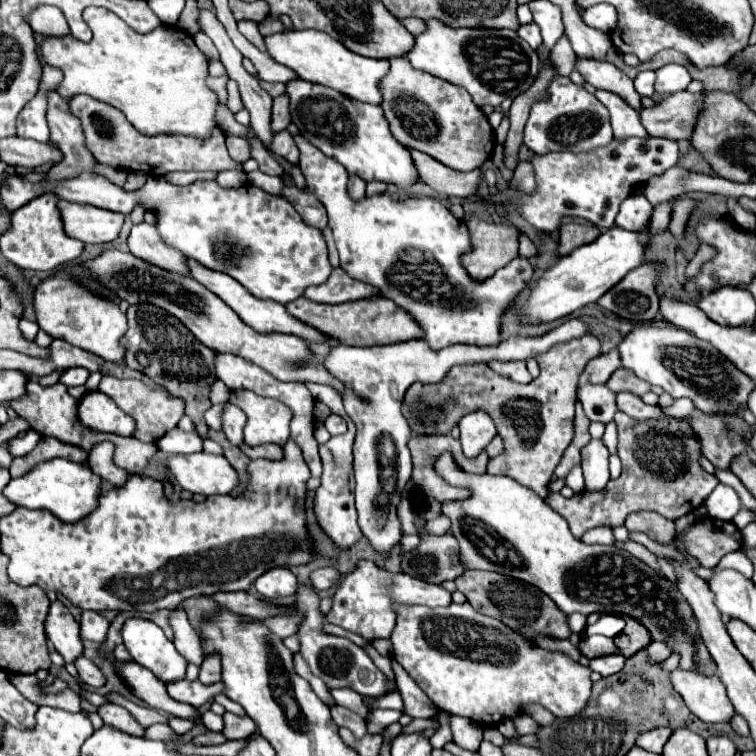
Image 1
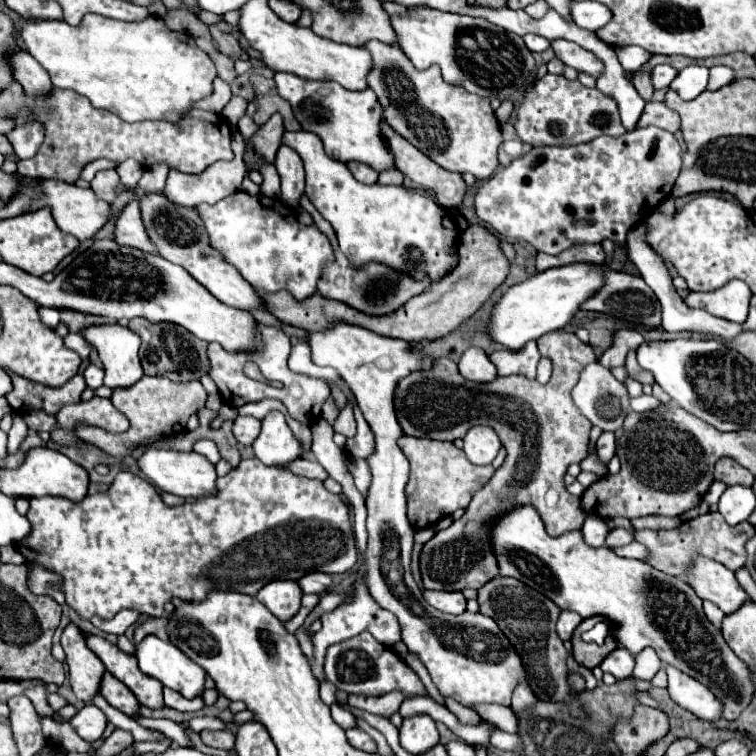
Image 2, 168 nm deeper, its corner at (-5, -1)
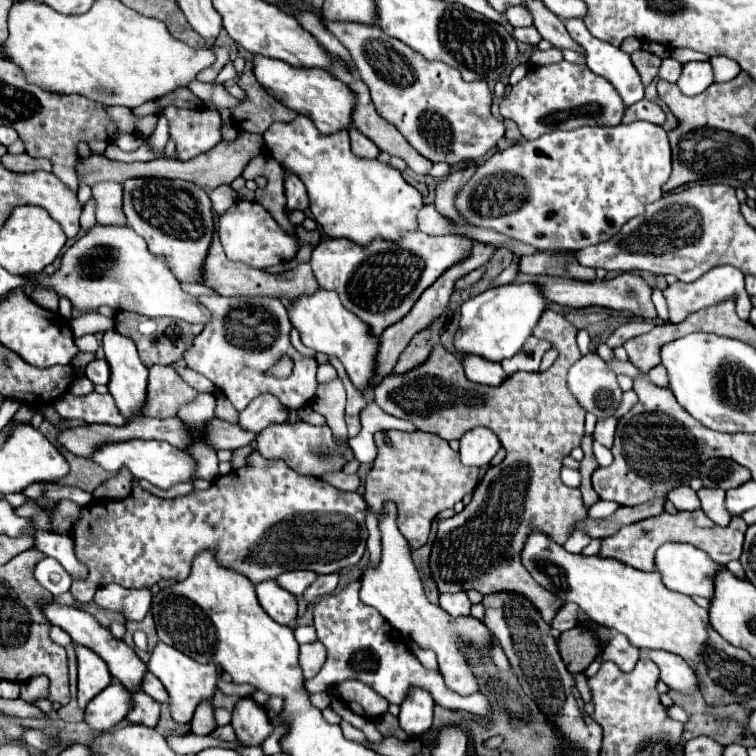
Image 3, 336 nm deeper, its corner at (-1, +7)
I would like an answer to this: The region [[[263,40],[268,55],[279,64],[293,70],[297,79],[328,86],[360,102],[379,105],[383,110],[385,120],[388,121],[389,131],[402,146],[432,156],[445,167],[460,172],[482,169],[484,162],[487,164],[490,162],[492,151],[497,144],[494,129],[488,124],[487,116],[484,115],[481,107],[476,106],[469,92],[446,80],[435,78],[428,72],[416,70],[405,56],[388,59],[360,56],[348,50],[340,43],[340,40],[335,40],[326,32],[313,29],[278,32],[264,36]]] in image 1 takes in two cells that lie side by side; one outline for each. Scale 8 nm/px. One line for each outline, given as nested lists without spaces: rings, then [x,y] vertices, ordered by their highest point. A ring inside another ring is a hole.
[[[288,30],[264,36],[268,55],[279,64],[290,68],[297,79],[322,84],[367,104],[379,105],[382,100],[378,81],[389,75],[387,59],[368,58],[348,50],[346,46],[321,30]]]
[[[405,56],[388,58],[389,75],[378,81],[382,100],[379,106],[383,110],[385,120],[388,121],[389,131],[396,138],[397,143],[408,149],[423,152],[432,156],[445,167],[460,172],[471,172],[482,169],[484,162],[490,162],[495,147],[496,136],[487,116],[476,106],[469,92],[460,86],[450,84],[446,80],[435,78],[428,72],[416,70],[409,64]]]

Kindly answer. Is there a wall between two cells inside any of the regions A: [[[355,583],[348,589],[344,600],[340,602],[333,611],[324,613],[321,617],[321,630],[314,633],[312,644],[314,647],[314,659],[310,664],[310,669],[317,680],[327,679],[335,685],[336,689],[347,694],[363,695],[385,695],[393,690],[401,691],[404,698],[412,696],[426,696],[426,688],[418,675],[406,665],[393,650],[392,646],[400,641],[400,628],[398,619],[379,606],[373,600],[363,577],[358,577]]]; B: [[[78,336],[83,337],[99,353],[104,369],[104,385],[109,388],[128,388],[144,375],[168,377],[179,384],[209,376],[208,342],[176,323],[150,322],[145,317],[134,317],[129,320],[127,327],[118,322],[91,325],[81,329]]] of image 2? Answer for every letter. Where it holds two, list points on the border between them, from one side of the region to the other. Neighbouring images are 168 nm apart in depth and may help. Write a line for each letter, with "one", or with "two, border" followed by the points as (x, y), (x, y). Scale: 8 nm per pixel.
A: two, border (391, 647), (379, 642), (367, 631), (334, 642), (324, 653), (325, 678)
B: two, border (128, 325), (128, 328), (140, 340), (137, 354), (144, 374)

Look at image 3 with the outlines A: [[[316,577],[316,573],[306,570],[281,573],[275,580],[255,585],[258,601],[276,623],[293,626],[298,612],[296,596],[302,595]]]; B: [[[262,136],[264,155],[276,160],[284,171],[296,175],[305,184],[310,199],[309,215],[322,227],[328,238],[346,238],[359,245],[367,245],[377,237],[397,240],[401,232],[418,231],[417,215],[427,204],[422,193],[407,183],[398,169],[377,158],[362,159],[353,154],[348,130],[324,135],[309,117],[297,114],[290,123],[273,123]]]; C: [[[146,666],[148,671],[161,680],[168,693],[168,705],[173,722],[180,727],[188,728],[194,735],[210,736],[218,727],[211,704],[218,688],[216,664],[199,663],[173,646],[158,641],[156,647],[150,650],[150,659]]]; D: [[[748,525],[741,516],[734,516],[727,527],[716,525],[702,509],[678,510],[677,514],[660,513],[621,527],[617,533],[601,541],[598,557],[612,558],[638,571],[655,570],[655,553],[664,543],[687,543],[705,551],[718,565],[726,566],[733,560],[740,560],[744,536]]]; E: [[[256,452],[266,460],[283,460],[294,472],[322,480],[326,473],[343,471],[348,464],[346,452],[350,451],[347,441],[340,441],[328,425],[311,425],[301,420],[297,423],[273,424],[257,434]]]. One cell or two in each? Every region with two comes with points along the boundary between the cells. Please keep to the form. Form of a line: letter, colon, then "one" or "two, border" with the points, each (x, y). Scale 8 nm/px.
A: two, border (275, 580), (279, 586), (296, 595)
B: one
C: two, border (210, 703), (203, 701), (196, 708), (188, 728)
D: one
E: one

